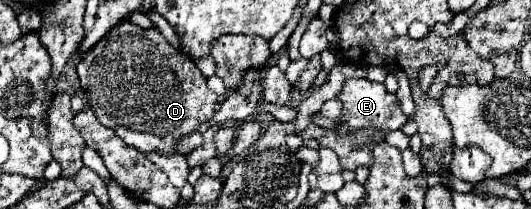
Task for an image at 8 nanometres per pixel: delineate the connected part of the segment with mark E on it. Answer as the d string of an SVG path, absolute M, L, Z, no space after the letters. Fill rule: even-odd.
M349 79L343 85L343 91L339 95L339 99L343 101L343 111L339 117L339 125L343 133L333 133L333 131L325 131L325 129L305 129L303 133L299 133L303 139L317 139L323 147L333 149L339 155L341 167L355 171L361 165L367 165L371 161L371 151L375 143L381 141L383 133L387 129L399 129L401 125L407 123L405 113L401 111L401 103L397 99L395 93L385 91L385 87L381 83L371 83L369 79Z

